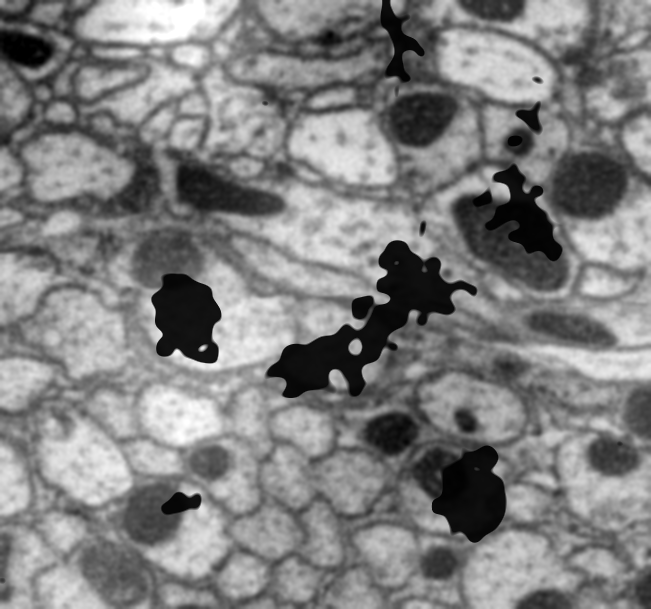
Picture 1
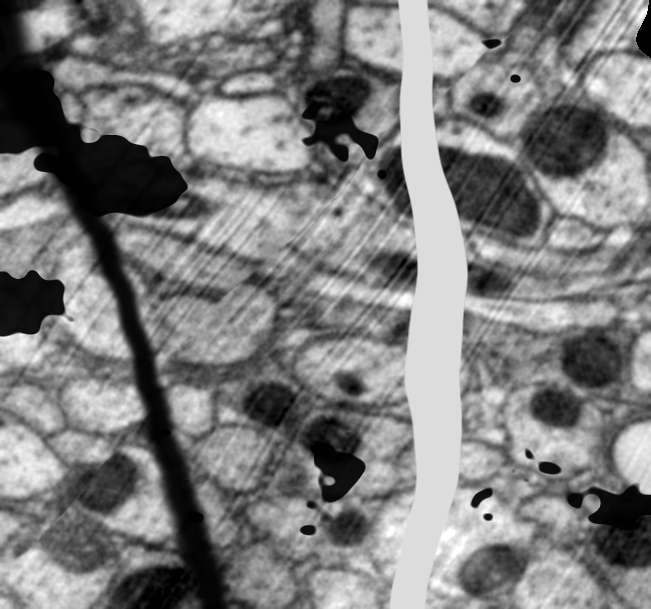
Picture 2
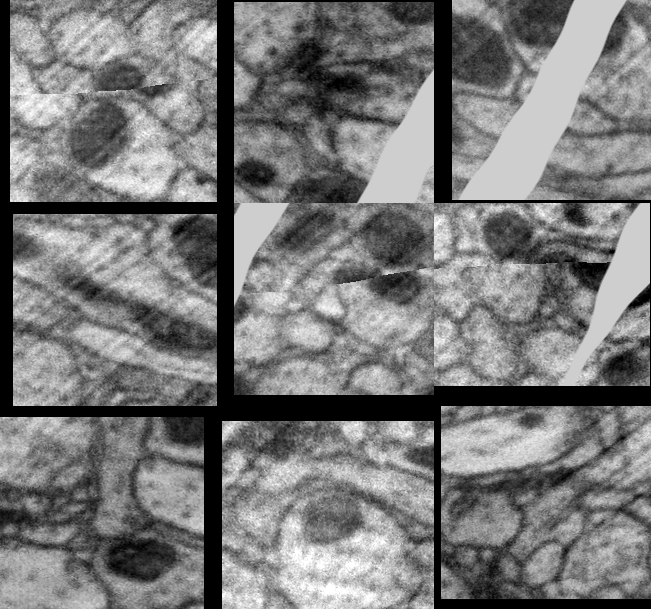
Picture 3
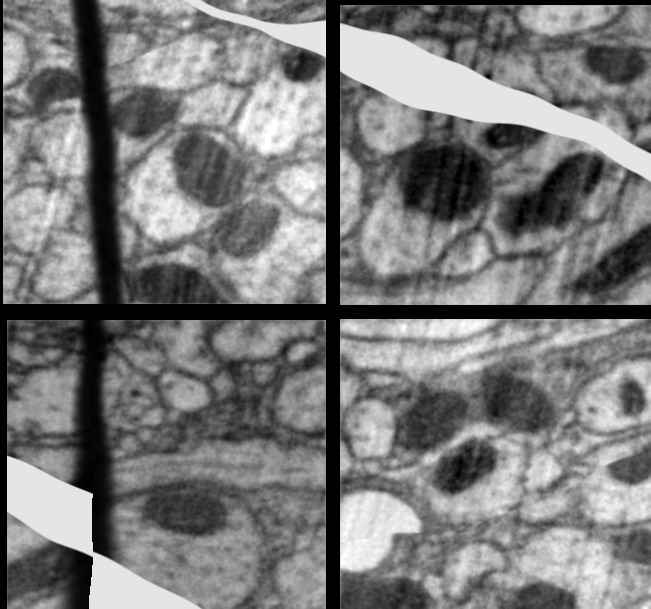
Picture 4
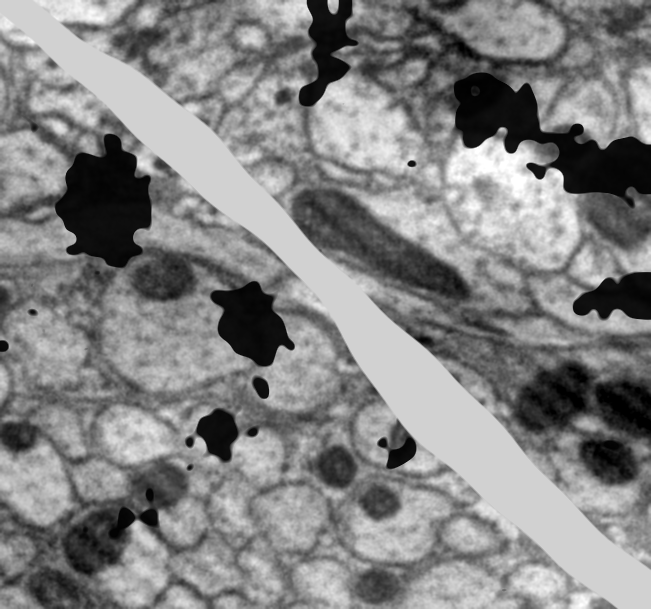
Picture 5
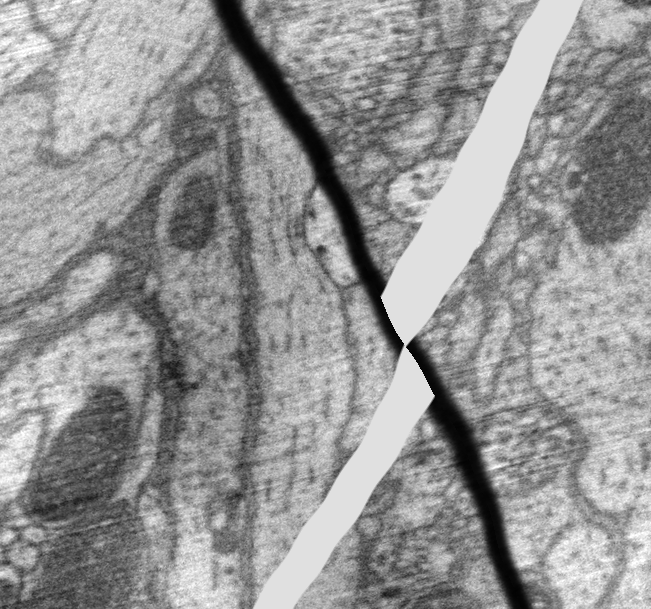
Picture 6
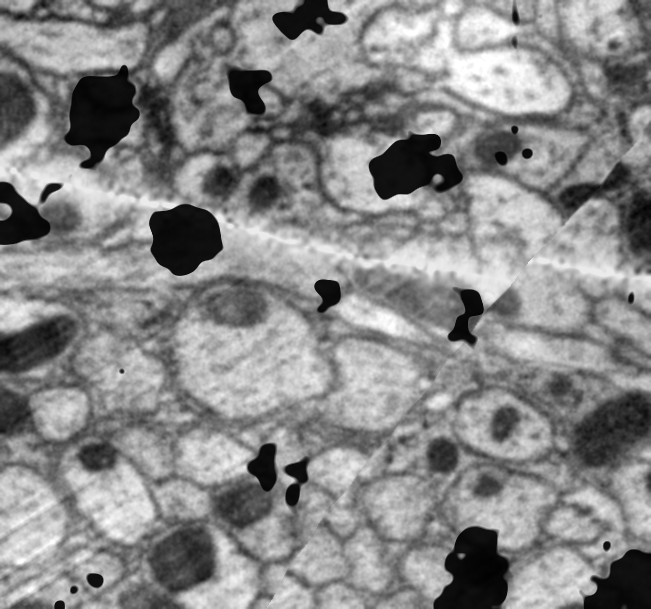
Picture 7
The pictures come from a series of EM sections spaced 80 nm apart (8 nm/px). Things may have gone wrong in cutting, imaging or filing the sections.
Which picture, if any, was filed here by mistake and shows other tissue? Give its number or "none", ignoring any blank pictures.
6

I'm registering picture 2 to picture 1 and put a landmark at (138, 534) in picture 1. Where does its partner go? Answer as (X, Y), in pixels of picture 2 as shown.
(92, 500)

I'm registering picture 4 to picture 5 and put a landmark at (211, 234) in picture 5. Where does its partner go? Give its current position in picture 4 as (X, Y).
(123, 467)

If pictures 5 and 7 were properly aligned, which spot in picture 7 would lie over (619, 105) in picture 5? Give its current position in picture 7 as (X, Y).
(648, 140)

